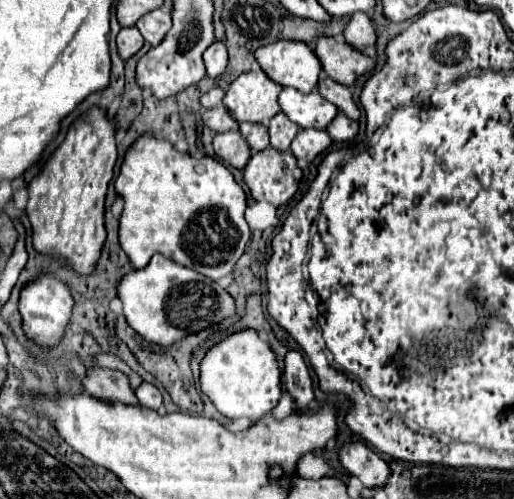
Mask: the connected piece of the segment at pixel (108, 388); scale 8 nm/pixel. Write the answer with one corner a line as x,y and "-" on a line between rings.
88,367
82,379
84,391
104,401
120,401
126,405
138,405
134,391
128,385
128,377
114,369
104,367

